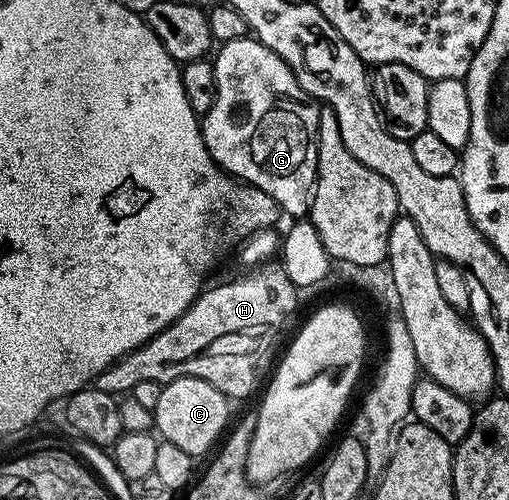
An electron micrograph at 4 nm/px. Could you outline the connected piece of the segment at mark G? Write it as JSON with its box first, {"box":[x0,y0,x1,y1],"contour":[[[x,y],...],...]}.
{"box":[200,35,322,218],"contour":[[[243,35],[238,40],[222,43],[216,49],[216,52],[217,56],[212,57],[213,69],[215,70],[215,86],[217,87],[215,90],[215,102],[208,114],[200,121],[201,133],[211,158],[217,162],[223,172],[229,173],[230,176],[244,182],[250,188],[263,190],[263,194],[270,196],[284,215],[286,212],[287,215],[291,216],[290,218],[308,217],[309,206],[313,198],[313,185],[317,182],[317,127],[319,126],[322,105],[301,89],[295,74],[287,66],[287,62],[283,62],[283,58],[279,58],[279,54],[275,54],[255,38]]]}

